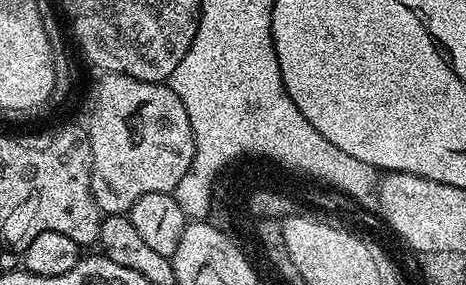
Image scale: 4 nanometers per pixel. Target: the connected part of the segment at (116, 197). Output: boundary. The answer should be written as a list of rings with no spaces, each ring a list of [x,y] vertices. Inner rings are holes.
[[[105,73],[92,98],[92,115],[86,121],[92,153],[92,195],[101,215],[127,215],[138,196],[146,192],[172,194],[178,180],[186,176],[186,168],[194,160],[196,145],[192,139],[190,116],[182,108],[182,100],[164,82],[143,82],[125,74]]]

